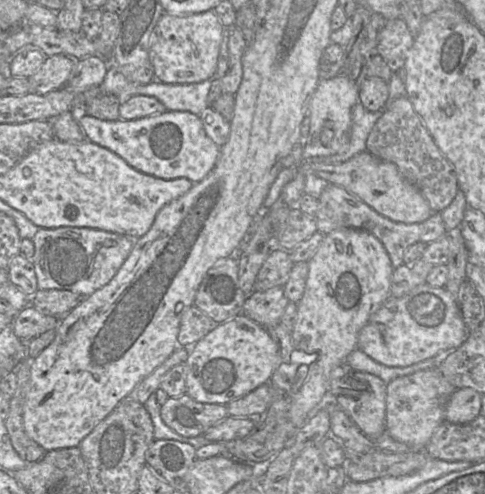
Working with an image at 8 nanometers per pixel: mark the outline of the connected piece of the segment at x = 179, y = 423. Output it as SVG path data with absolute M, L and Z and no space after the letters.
M187 394L169 397L160 408L164 423L184 437L203 435L228 414L226 405L201 403Z

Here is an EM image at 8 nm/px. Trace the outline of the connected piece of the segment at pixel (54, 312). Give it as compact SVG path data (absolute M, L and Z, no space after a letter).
M40 290L31 297L31 304L40 313L62 319L83 297L69 290Z

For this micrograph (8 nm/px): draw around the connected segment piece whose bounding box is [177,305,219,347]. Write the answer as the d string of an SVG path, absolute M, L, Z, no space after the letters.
M192 305L183 313L177 336L178 346L192 347L216 325L211 318Z

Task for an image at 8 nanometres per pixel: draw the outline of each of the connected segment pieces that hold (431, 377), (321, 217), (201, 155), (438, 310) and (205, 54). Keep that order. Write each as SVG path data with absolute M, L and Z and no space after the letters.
M438 368L395 378L386 386L386 432L412 449L424 449L438 426L446 421L445 407L455 390Z
M329 184L319 195L318 201L319 207L315 213L318 232L326 235L341 228L353 228L367 231L383 244L394 269L404 263L404 253L412 244L417 242L429 244L447 234L440 213L432 213L427 220L421 223L405 224L395 222L380 215L341 186Z
M164 111L134 120L106 121L84 113L77 114L87 140L107 148L136 170L154 177L172 180L187 178L193 184L214 168L220 148L205 133L200 118L186 111Z
M425 283L402 297L389 297L360 330L357 348L383 365L406 367L458 348L468 334L456 299L445 287Z
M214 11L190 15L164 13L152 32L149 48L154 79L164 84L192 84L212 78L224 29Z

